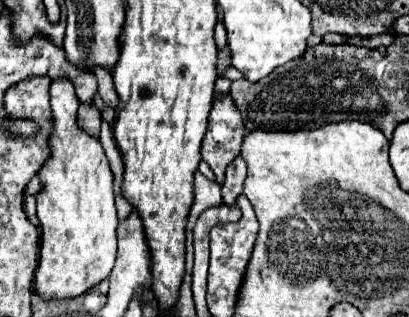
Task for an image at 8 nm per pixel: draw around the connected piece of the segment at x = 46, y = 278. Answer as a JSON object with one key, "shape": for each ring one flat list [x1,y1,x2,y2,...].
{"shape":[[55,78,49,88,53,128,49,136,51,156,37,178,43,188,37,198,41,222,41,252,35,272,35,290,45,298,73,298,109,276,117,252,117,214,113,174,101,140,77,122,79,100,67,78]]}

